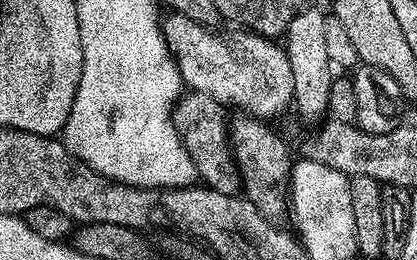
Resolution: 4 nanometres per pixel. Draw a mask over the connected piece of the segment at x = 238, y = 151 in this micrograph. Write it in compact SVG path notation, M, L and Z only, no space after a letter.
M249 115L231 116L228 121L230 147L234 151L234 162L238 165L242 180L242 193L264 215L264 219L282 223L288 217L288 190L292 156L286 141L274 129L269 129L261 117Z

